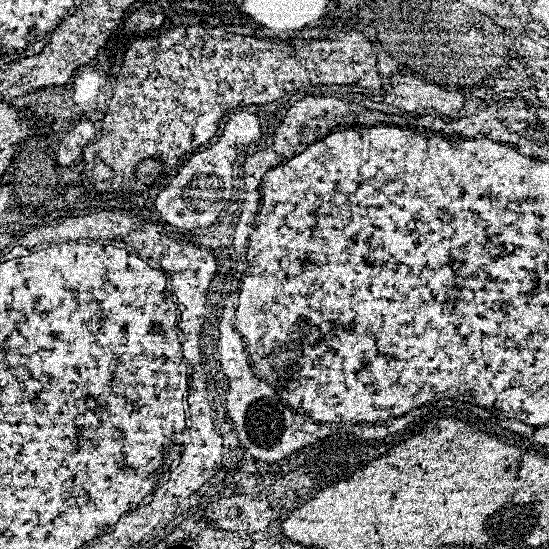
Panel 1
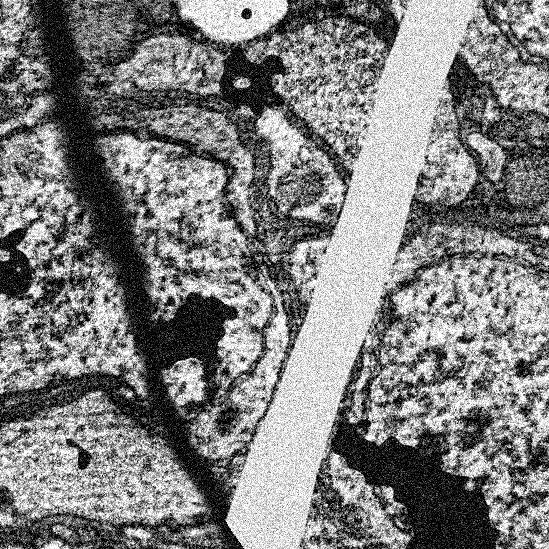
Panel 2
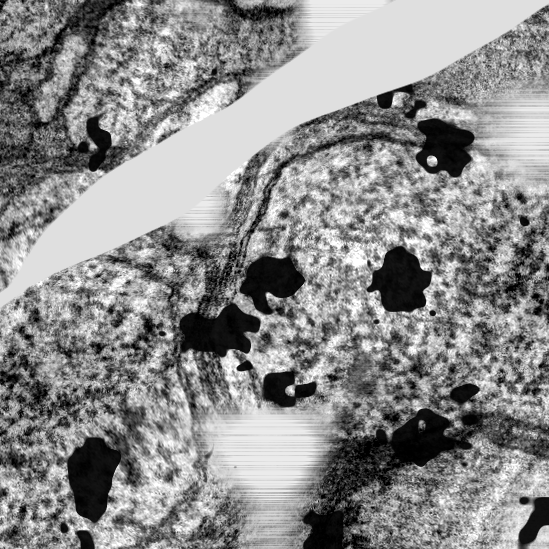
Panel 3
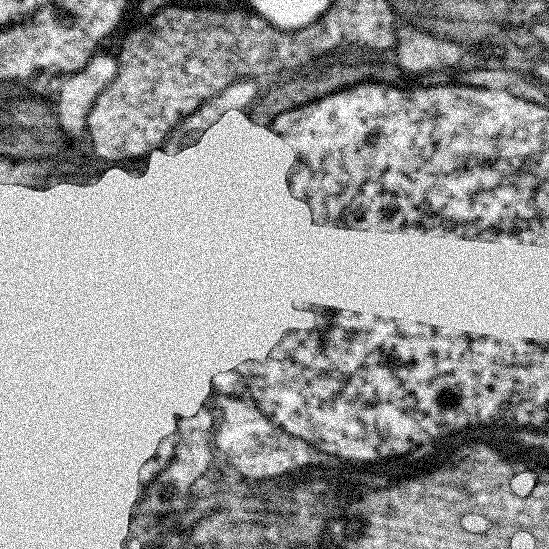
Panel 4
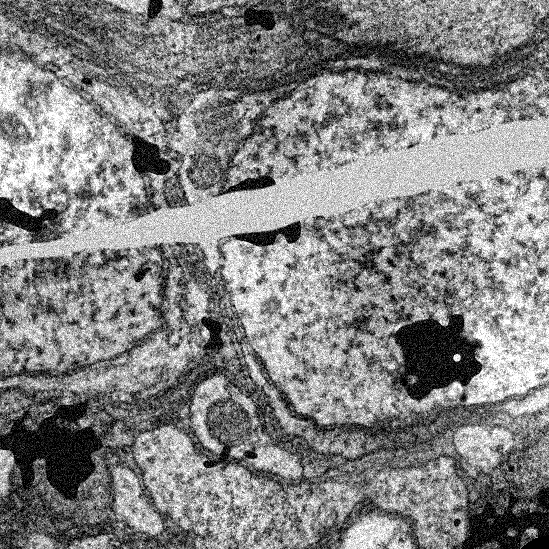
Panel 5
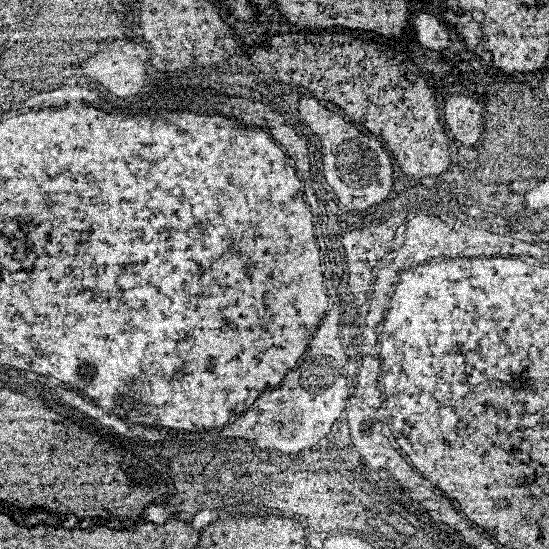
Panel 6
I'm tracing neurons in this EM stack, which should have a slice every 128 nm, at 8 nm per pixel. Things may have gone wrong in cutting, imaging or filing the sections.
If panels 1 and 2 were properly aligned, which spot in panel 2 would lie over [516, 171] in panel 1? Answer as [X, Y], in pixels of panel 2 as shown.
[51, 144]

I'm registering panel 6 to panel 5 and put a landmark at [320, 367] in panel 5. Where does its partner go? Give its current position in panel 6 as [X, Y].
[254, 192]

